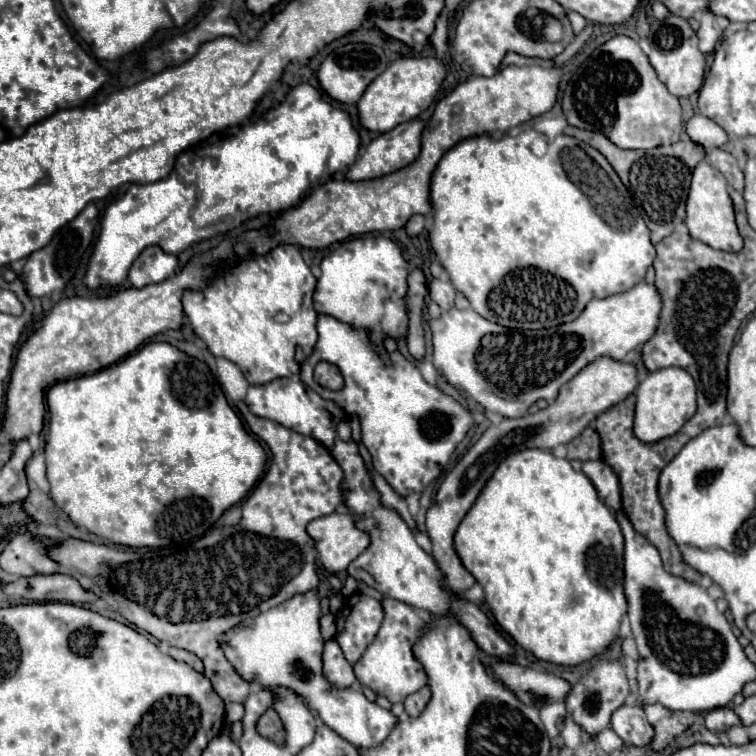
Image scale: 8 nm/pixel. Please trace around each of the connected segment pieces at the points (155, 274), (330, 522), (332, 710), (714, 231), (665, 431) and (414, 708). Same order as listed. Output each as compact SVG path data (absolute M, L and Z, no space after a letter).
M156 246L146 248L130 268L130 284L134 288L144 288L148 284L164 282L174 274L178 266L178 258L174 254L166 254Z
M332 512L316 518L306 526L306 532L316 544L320 564L332 572L344 572L348 564L368 546L368 534L354 526L348 512Z
M306 592L258 614L256 618L240 622L224 632L218 642L228 662L244 680L258 682L266 690L290 688L294 694L304 698L304 702L316 702L320 720L330 730L358 748L372 748L380 744L380 740L388 738L388 732L396 724L396 716L390 710L380 708L376 702L370 702L360 690L352 686L338 688L328 682L322 674L324 640L320 636L320 616L318 596Z
M700 162L692 172L692 184L686 200L686 226L690 230L690 236L724 252L740 252L742 248L742 236L738 234L736 222L734 222L734 208L732 200L728 196L728 184L720 172L716 172L710 164Z
M662 368L650 372L646 380L640 382L636 390L636 420L634 434L638 440L656 442L660 438L676 434L686 420L696 412L696 384L694 378L684 368Z
M424 686L424 688L420 688L418 692L410 694L410 696L404 700L406 714L408 714L408 716L418 716L418 714L426 708L428 700L430 700L430 688L428 688L428 686Z

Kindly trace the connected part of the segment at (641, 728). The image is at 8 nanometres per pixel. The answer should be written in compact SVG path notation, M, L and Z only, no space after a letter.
M620 706L612 714L610 728L626 744L632 744L632 746L646 746L654 736L654 728L646 720L644 710L640 706Z

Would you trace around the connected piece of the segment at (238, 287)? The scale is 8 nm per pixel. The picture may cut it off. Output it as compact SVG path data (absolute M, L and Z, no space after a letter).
M276 246L266 256L250 254L244 260L238 260L232 266L222 268L224 274L218 274L202 290L186 290L182 296L184 314L188 316L192 330L208 344L208 350L214 356L228 358L234 362L250 384L260 386L270 380L298 374L304 356L312 352L316 344L316 310L312 304L312 294L316 288L316 278L312 276L308 264L302 260L302 254L296 246Z

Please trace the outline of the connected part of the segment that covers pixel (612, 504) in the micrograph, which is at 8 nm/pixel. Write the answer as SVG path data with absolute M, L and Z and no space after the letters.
M590 460L590 462L584 462L582 472L594 484L600 500L608 508L620 510L620 484L618 484L612 468L608 468L608 464L604 464L602 460Z

